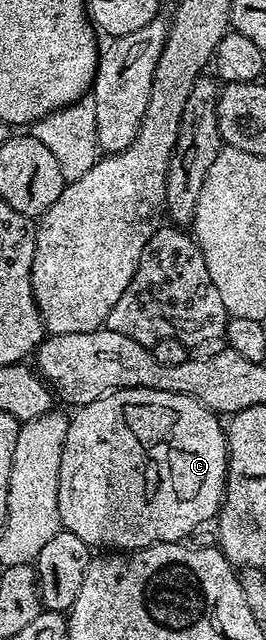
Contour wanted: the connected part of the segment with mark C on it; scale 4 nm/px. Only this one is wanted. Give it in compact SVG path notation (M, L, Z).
M151 388L114 390L112 394L105 394L99 400L80 407L70 417L67 436L63 440L63 460L59 460L61 525L64 529L75 532L75 536L79 536L79 540L83 540L89 547L105 546L101 548L108 548L113 552L142 550L145 546L154 546L156 542L180 542L188 539L188 534L196 526L201 526L204 522L212 523L216 519L221 508L221 499L225 497L225 473L228 467L229 446L225 443L222 419L202 402L197 402L191 396L175 392L155 392Z

